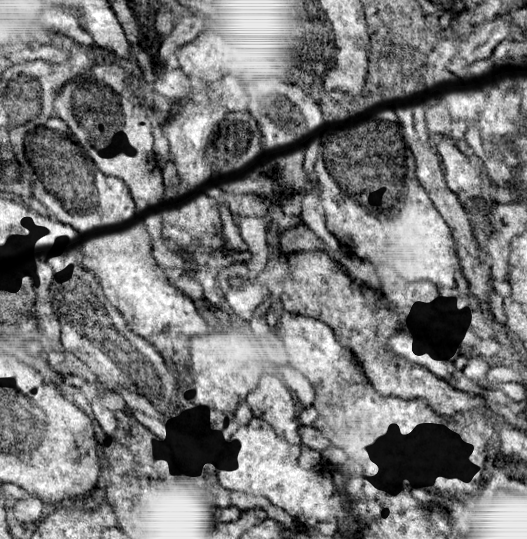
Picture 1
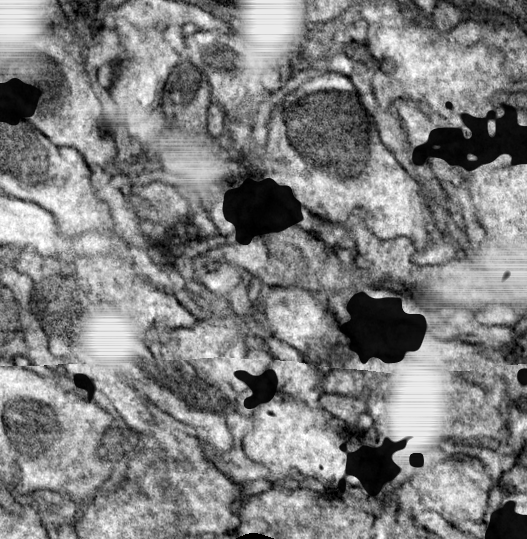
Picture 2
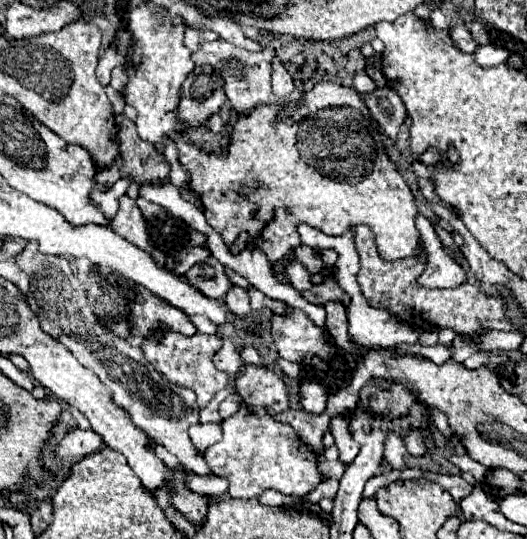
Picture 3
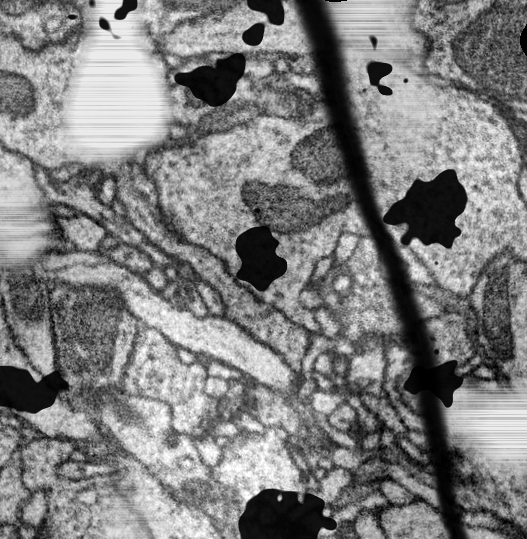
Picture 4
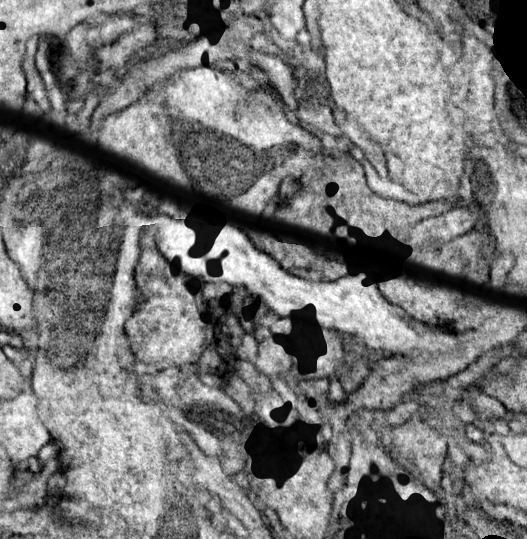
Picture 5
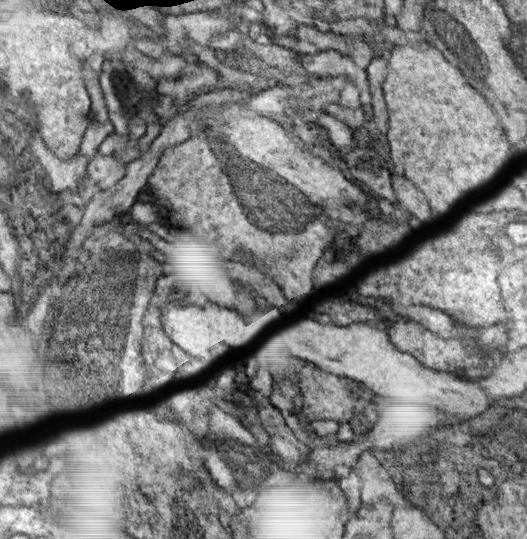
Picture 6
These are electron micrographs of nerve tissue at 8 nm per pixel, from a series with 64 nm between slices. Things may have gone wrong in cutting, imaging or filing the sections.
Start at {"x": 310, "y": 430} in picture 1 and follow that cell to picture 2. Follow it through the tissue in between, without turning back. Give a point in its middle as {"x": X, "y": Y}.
{"x": 342, "y": 407}

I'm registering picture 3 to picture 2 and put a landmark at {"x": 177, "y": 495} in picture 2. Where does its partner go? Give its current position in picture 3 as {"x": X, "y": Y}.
{"x": 135, "y": 500}

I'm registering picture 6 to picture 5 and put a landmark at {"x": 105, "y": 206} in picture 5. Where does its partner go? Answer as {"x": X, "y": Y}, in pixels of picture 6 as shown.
{"x": 140, "y": 290}

